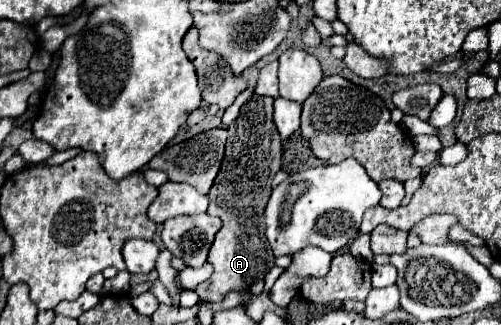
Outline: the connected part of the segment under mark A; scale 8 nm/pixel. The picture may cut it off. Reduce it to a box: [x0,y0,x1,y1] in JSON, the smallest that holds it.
[196,93,282,303]

